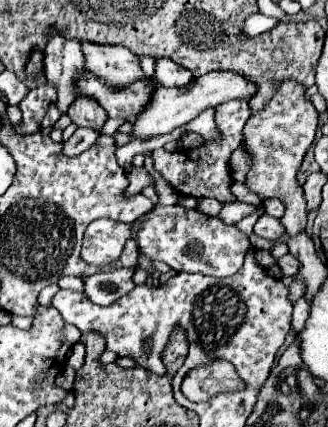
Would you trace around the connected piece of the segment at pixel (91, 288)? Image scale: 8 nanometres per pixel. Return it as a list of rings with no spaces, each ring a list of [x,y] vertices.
[[[126,268],[104,270],[84,278],[84,296],[98,306],[114,304],[114,300],[122,298],[132,288],[134,288],[132,270]]]

